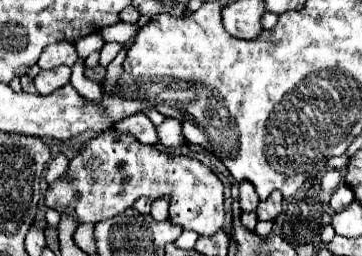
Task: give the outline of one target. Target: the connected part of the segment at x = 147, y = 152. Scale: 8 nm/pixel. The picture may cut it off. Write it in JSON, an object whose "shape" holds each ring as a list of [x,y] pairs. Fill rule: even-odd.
{"shape":[[[111,129],[83,145],[79,155],[69,163],[67,177],[49,185],[45,205],[59,213],[65,211],[81,223],[99,223],[123,213],[139,197],[159,199],[163,195],[171,201],[171,221],[183,229],[213,237],[225,227],[223,183],[209,167],[191,157],[161,153],[155,145],[137,143],[131,135]]]}

